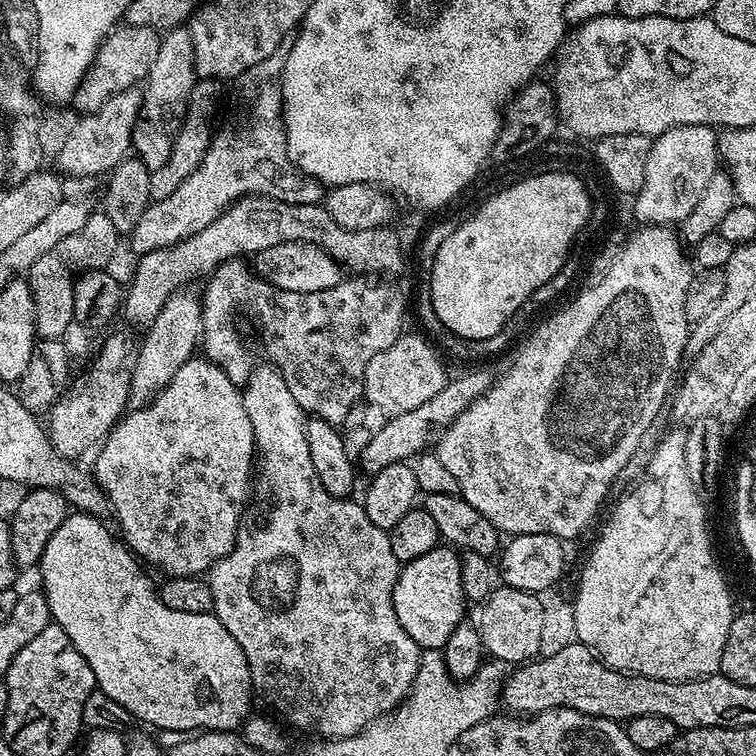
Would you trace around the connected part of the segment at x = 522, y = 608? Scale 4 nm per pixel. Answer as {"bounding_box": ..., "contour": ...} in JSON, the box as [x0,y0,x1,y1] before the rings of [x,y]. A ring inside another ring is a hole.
{"bounding_box":[478,584,544,664],"contour":[[[502,584],[495,587],[480,606],[478,627],[483,649],[493,655],[493,659],[504,664],[522,664],[531,661],[538,653],[544,610],[537,593],[518,590]]]}

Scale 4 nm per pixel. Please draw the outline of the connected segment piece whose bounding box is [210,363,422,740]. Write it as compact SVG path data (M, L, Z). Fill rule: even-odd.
M271 363L264 364L247 373L246 383L242 388L244 409L250 418L252 433L256 439L255 463L258 465L258 484L268 491L268 500L272 503L272 509L264 520L261 528L241 527L236 534L236 544L228 551L227 556L216 561L210 569L210 583L214 594L214 614L230 630L234 642L242 646L242 654L246 654L246 662L250 670L253 689L260 692L293 724L304 732L317 732L317 737L329 740L341 740L344 736L356 736L364 731L369 724L389 715L393 710L401 707L402 702L407 701L409 692L412 691L412 683L418 674L420 665L421 647L402 630L402 622L398 622L398 614L394 614L394 586L400 576L401 563L394 558L394 550L390 550L390 538L387 531L374 522L364 513L363 503L352 498L331 496L324 489L322 482L318 482L318 474L314 474L314 462L310 462L310 446L306 442L304 425L306 413L294 402L294 394L286 386L286 382L280 377L277 369Z

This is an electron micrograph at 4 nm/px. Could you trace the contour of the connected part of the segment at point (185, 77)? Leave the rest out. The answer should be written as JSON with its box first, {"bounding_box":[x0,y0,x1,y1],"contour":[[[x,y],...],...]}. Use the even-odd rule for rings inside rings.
{"bounding_box":[142,26,198,129],"contour":[[[172,26],[167,31],[168,33],[160,36],[158,54],[154,54],[154,62],[142,81],[143,119],[163,129],[167,129],[168,124],[176,126],[181,123],[187,110],[192,87],[198,81],[192,62],[194,46],[191,31],[184,26]]]}

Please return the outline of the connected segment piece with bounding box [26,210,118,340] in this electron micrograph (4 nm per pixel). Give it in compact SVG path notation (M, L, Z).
M103 210L93 211L86 218L86 222L80 230L74 230L54 250L46 250L38 262L26 274L28 288L32 291L34 304L34 318L36 319L36 334L42 340L58 340L67 337L68 327L73 327L74 321L74 272L68 269L68 264L84 264L80 266L96 266L112 252L116 244L118 233L114 222L106 218Z

